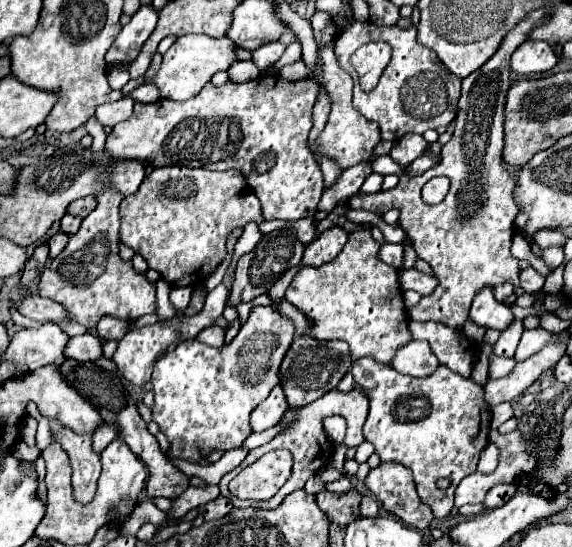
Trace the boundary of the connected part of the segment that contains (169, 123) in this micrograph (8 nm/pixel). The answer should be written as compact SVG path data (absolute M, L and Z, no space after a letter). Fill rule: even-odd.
M260 75L258 79L248 83L226 83L222 87L214 87L208 83L196 97L186 101L158 99L150 105L136 103L132 117L114 125L112 133L106 139L106 151L112 159L140 159L142 163L150 163L152 167L186 165L206 167L212 171L238 169L244 173L244 177L250 181L250 187L258 195L266 221L296 221L302 217L314 217L316 205L322 197L322 171L308 151L308 133L312 127L312 107L316 95L316 83L292 83L276 75Z

